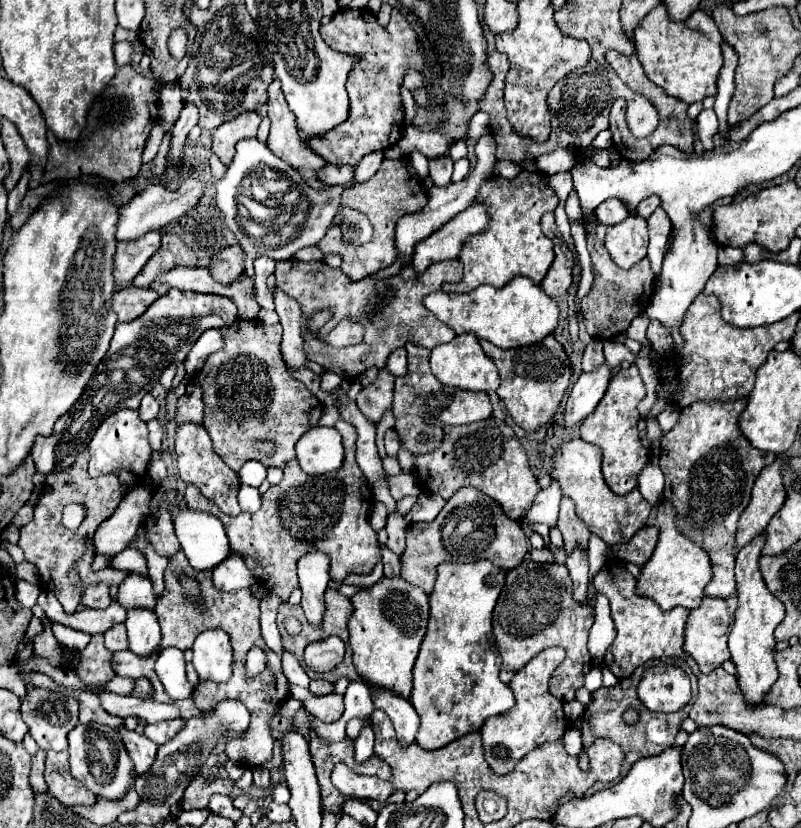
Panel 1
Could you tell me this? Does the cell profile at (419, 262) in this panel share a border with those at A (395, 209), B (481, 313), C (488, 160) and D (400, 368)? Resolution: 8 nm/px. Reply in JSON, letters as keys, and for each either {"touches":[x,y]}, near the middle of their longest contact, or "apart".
{"A":"apart","B":"apart","C":{"touches":[435,231]},"D":"apart"}

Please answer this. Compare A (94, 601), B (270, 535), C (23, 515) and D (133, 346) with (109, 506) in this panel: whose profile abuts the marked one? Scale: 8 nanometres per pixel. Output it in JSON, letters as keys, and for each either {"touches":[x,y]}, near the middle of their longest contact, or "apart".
{"A":{"touches":[96,582]},"B":"apart","C":{"touches":[29,520]},"D":{"touches":[69,466]}}

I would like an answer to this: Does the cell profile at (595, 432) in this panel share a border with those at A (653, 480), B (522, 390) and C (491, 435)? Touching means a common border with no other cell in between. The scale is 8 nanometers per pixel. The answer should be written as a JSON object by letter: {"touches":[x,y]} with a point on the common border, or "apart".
{"A":{"touches":[643,466]},"B":"apart","C":"apart"}

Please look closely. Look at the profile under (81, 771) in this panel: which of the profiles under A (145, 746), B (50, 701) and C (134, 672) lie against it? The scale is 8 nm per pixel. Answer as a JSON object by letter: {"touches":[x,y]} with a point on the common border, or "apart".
{"A":{"touches":[127,752]},"B":{"touches":[67,736]},"C":"apart"}

